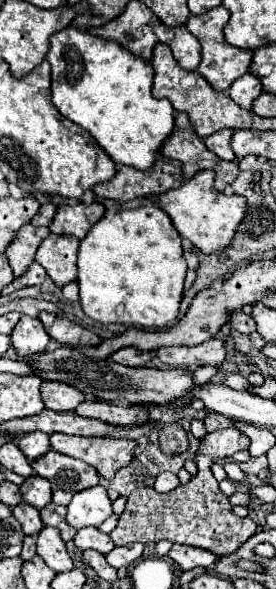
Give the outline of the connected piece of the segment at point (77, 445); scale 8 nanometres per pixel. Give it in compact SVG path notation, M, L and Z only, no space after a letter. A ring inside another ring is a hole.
M50 435L52 449L58 453L76 457L92 465L100 477L114 479L114 475L132 463L136 441L132 439L110 439L110 437L80 437L80 435Z

